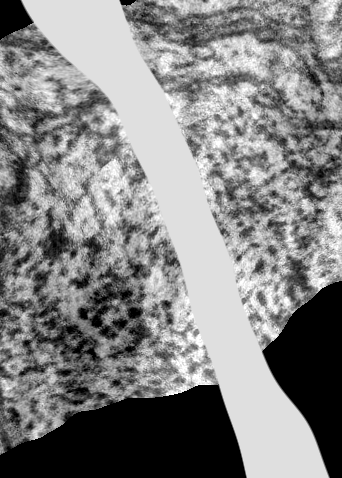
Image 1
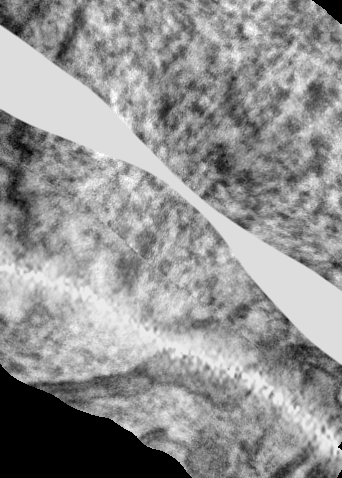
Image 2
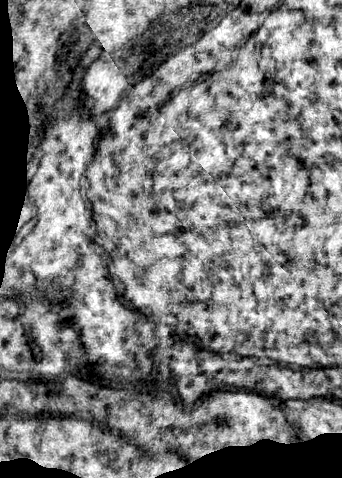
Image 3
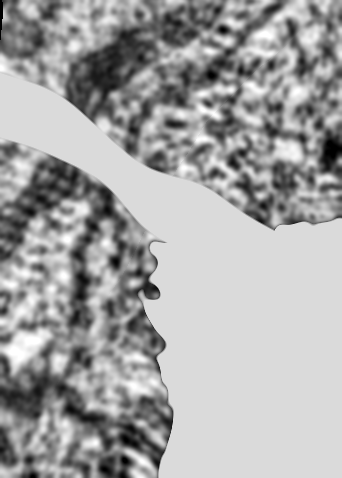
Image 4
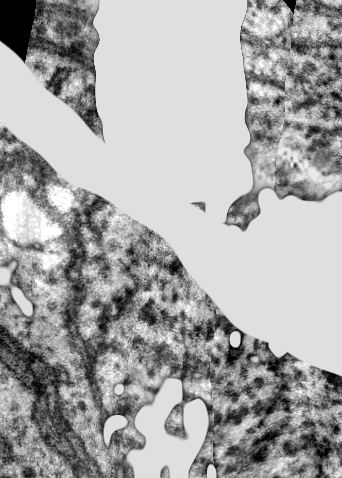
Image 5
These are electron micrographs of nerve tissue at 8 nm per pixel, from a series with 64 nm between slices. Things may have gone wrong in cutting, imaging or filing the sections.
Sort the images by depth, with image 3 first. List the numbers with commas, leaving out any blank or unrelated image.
3, 4, 5, 2, 1

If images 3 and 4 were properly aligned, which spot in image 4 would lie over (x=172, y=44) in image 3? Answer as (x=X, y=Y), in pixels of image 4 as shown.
(x=135, y=58)

